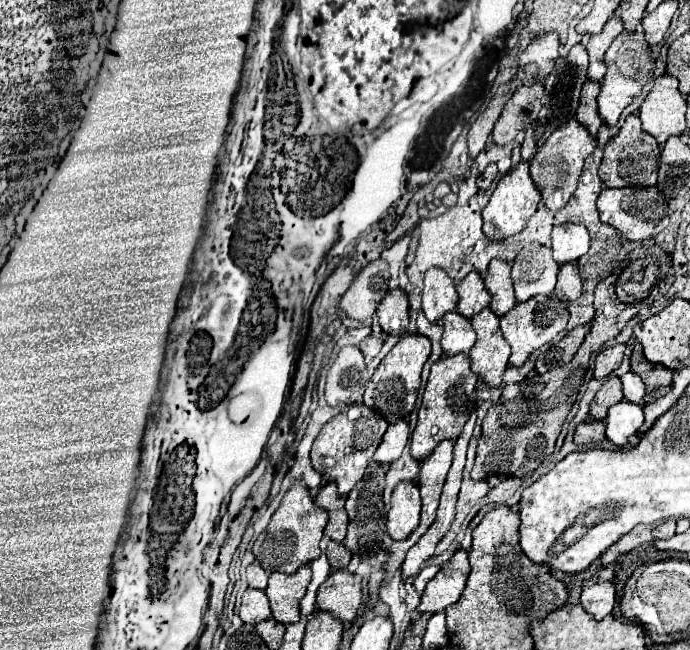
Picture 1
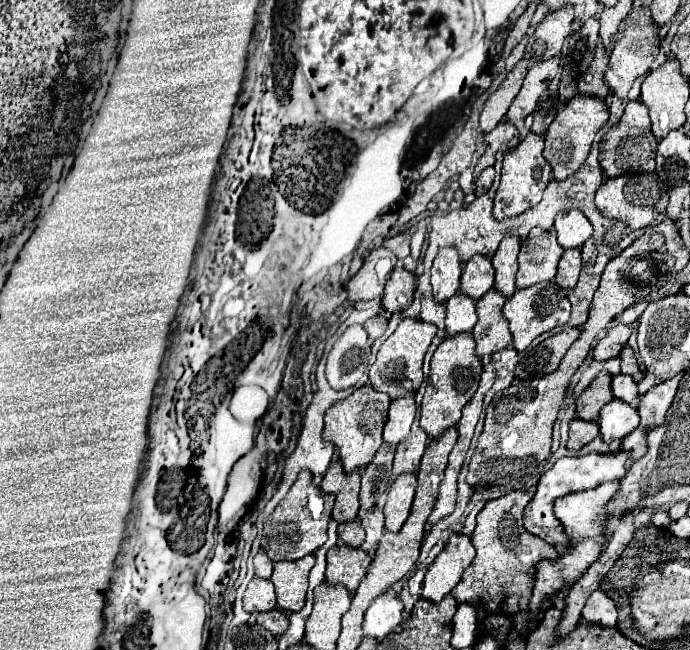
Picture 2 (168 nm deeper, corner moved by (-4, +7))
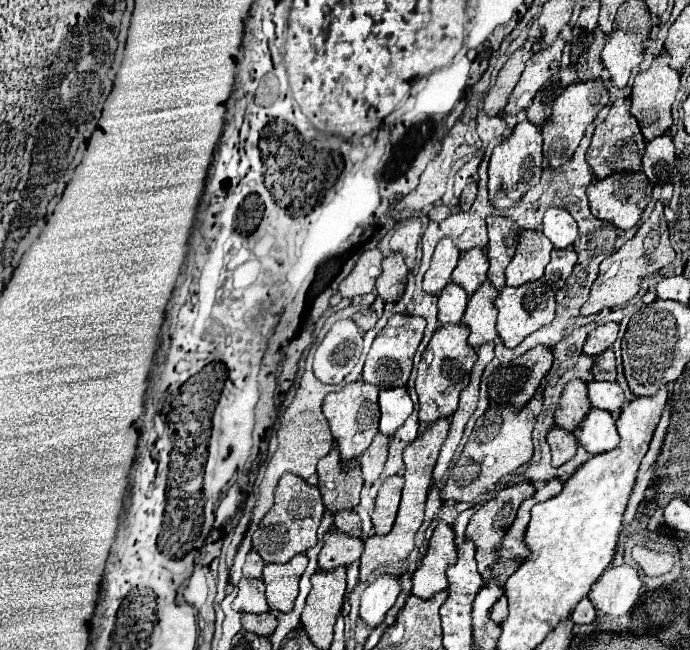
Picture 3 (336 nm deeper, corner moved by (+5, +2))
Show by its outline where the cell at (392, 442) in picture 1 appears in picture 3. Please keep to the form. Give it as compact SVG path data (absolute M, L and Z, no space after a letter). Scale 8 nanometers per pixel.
M387 388L379 392L379 406L381 406L381 422L379 432L381 434L395 434L399 426L411 416L413 402L409 398L407 388Z

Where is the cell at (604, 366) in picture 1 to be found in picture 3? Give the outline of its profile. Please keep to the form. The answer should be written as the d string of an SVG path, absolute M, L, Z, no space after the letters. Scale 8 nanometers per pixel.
M607 322L603 326L597 326L593 332L589 332L583 352L589 356L597 356L603 350L607 350L615 340L617 340L617 332L619 332L619 324L617 322Z

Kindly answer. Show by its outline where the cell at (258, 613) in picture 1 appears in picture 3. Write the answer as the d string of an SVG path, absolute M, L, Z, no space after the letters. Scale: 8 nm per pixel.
M243 576L237 584L239 594L233 600L233 610L237 612L269 612L265 602L265 584L257 578Z

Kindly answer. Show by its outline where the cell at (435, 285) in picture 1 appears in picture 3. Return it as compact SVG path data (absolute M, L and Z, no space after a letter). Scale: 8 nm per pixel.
M451 238L439 240L433 252L431 268L423 278L423 290L427 294L439 294L443 286L451 280L451 272L455 270L457 260L459 260L459 248L453 244L453 240Z

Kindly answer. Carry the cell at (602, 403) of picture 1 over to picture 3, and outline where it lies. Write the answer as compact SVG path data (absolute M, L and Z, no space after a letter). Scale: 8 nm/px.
M571 380L565 384L559 408L553 414L553 422L557 428L573 432L579 428L587 412L591 410L591 402L587 402L587 384L581 380Z

